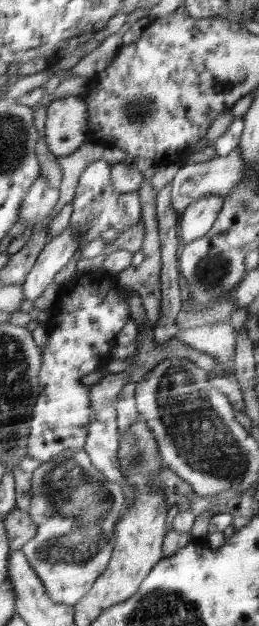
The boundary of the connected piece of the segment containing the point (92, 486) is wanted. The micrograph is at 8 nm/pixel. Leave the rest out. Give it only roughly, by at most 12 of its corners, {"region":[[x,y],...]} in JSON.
{"region":[[84,449],[31,475],[20,549],[74,606],[114,556],[125,493]]}

